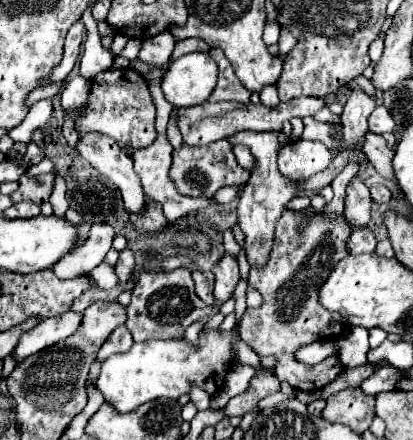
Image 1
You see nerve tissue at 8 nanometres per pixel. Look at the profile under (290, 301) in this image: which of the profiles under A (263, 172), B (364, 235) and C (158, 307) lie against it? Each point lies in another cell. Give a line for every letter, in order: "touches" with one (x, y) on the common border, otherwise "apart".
A: touches (272, 244)
B: touches (346, 242)
C: apart

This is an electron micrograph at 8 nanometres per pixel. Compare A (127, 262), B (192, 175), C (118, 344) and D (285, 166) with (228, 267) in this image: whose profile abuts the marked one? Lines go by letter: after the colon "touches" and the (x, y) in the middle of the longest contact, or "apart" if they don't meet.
A: apart
B: apart
C: apart
D: apart

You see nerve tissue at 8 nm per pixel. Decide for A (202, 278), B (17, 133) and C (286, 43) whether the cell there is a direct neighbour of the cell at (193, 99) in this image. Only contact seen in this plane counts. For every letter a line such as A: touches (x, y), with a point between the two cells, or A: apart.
A: apart
B: apart
C: apart

